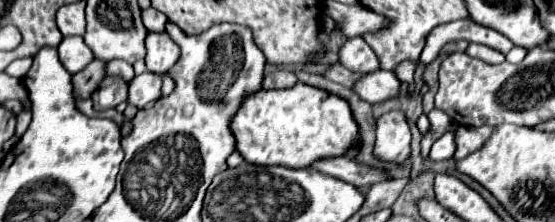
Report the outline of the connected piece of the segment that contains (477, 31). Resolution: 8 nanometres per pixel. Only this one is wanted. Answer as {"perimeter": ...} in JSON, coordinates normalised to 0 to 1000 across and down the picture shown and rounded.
{"perimeter":[[[827,86],[827,95],[802,104],[802,113],[787,113],[769,158],[769,185],[766,185],[766,212],[755,248],[755,275],[759,284],[777,284],[791,248],[795,212],[805,185],[827,185],[827,176],[838,176],[845,194],[867,194],[867,203],[877,203],[877,212],[895,221],[903,239],[917,239],[917,221],[924,212],[924,194],[910,158],[903,158],[899,140],[859,113],[849,86]]]}

